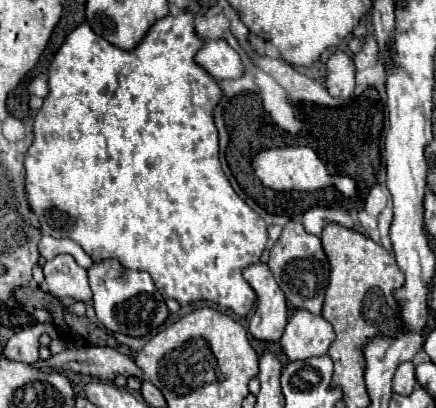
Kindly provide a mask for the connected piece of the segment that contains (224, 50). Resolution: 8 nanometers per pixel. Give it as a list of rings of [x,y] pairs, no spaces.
[[[205,40],[195,54],[195,62],[215,80],[239,78],[243,74],[239,54],[225,40]]]

